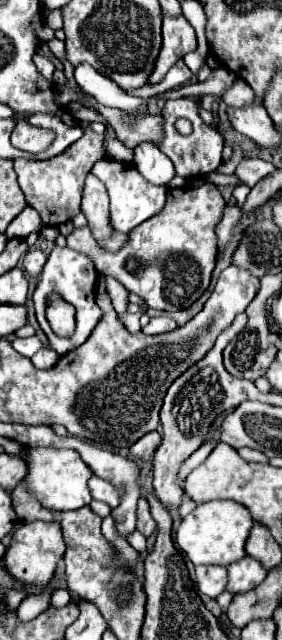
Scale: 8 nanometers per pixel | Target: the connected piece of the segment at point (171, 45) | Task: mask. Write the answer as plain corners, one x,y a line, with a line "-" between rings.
184,16
164,18
162,36
164,36
162,50
160,50
160,54
158,54
154,72
152,72
150,78
148,78
148,84
150,84
150,86
152,86
152,84
158,84
158,82
166,76
166,72
168,72
180,58
184,58
188,52
196,50
196,46
198,46
194,28
188,24
188,20
186,20

